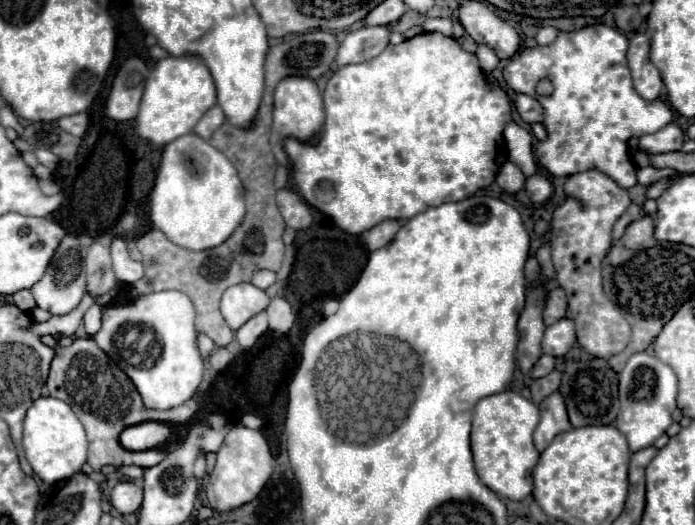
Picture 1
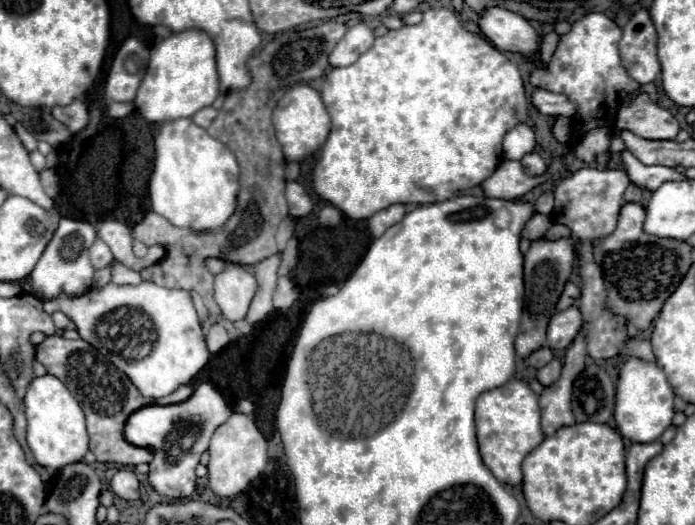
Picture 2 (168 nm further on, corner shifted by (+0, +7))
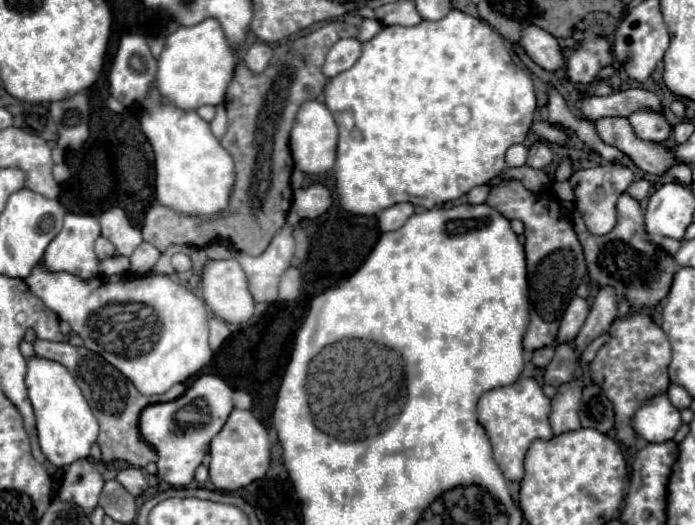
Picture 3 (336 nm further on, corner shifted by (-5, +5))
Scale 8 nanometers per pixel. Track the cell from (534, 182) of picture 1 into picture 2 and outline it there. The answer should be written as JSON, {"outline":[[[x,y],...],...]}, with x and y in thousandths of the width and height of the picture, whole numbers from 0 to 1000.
{"outline":[[[761,291],[761,295],[755,295],[755,299],[750,303],[750,310],[753,310],[755,330],[764,333],[764,337],[776,337],[776,333],[781,333],[781,330],[787,326],[784,307],[781,307],[773,291]]]}

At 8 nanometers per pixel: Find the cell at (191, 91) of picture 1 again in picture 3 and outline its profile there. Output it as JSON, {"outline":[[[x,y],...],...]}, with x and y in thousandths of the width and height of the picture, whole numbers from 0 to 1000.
{"outline":[[[299,32],[282,48],[259,48],[239,70],[239,90],[227,112],[227,173],[253,204],[285,208],[291,200],[314,200],[322,192],[325,166],[337,143],[340,105],[319,59],[319,48]]]}

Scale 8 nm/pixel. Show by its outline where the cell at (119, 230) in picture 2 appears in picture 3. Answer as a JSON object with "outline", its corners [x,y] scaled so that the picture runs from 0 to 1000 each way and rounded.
{"outline":[[[158,394],[144,410],[147,448],[158,455],[170,486],[190,486],[190,478],[204,463],[201,436],[190,432],[181,406],[173,394]]]}

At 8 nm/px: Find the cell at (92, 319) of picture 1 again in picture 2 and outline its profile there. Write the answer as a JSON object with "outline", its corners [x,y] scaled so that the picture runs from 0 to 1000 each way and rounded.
{"outline":[[[157,509],[157,512],[145,512],[145,516],[137,520],[131,550],[148,550],[157,535],[160,535],[160,509]]]}

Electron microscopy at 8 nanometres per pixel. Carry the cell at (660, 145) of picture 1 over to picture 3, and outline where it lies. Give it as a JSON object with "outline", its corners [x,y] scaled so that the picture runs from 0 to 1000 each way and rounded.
{"outline":[[[915,211],[912,219],[904,223],[904,230],[906,230],[915,261],[927,265],[927,269],[950,272],[967,253],[964,234],[953,219],[938,215],[938,211]]]}

